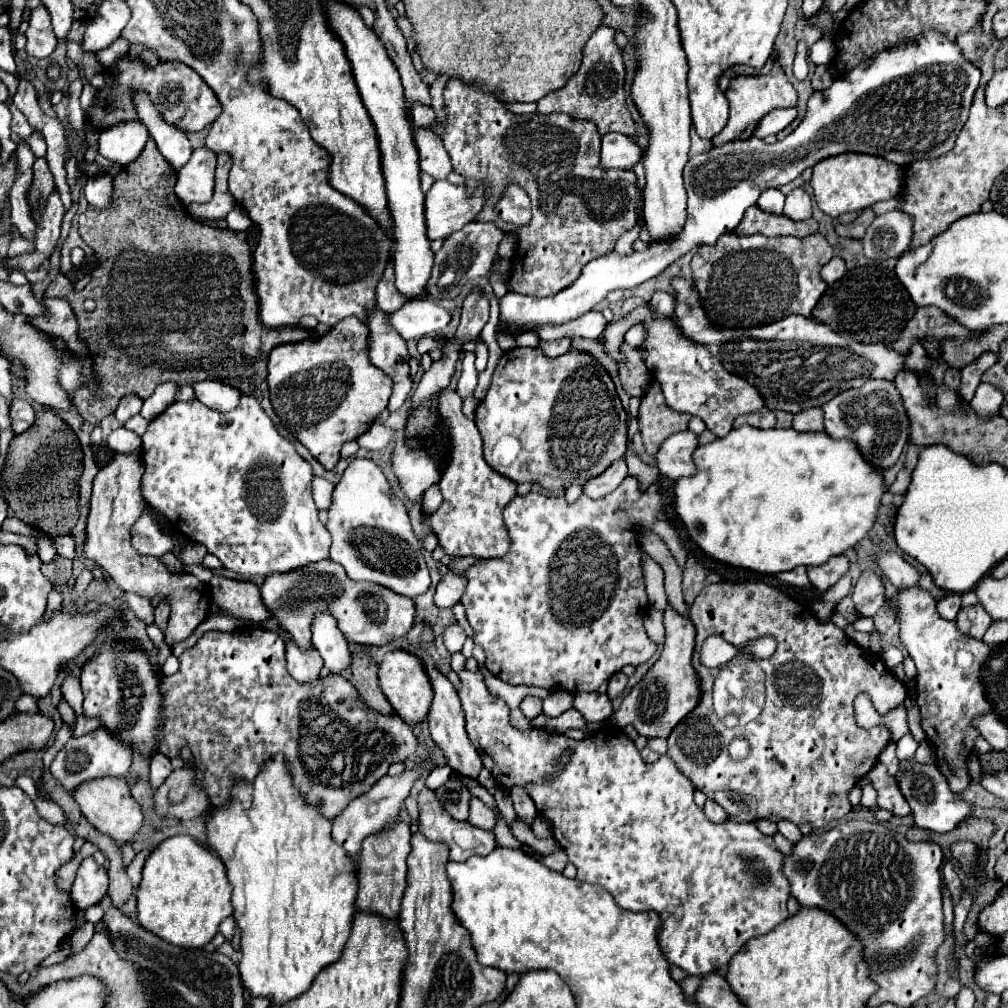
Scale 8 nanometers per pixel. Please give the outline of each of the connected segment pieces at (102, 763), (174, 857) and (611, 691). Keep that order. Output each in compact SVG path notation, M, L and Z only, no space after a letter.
M99 727L83 737L71 737L69 743L59 751L55 761L51 763L51 773L57 781L63 783L65 791L71 793L77 785L95 777L123 777L129 771L131 761L133 761L131 747L123 747L123 743L119 743L115 735L107 731L107 727Z
M175 835L175 837L161 841L145 861L143 879L141 879L141 885L137 887L137 919L139 919L141 927L145 927L147 931L155 933L157 937L161 937L163 941L167 941L171 945L191 947L191 949L203 947L215 937L219 923L225 917L233 915L231 891L233 891L233 887L227 879L223 861L215 853L211 853L209 849L199 845L193 837Z
M619 671L619 673L615 673L615 675L611 677L609 687L607 687L607 695L609 695L611 699L615 699L619 693L623 693L625 687L627 687L627 675Z

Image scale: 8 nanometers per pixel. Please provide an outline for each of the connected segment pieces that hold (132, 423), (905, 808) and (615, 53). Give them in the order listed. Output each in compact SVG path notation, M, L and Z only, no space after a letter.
M135 415L135 417L131 417L123 427L127 427L129 431L135 431L137 435L143 435L145 433L145 429L147 429L147 421L141 417L141 415Z
M877 763L877 765L871 769L869 779L871 779L873 787L875 787L877 793L879 793L877 805L879 805L881 809L887 809L889 813L893 813L893 815L897 815L897 817L905 817L905 815L911 813L909 805L905 803L903 793L899 791L897 779L887 773L887 767L885 767L883 763Z
M599 27L591 35L591 39L587 41L587 45L583 49L583 63L581 63L579 71L565 83L563 89L545 95L537 103L539 113L543 113L543 115L565 113L565 115L571 115L575 119L593 121L597 125L599 135L619 131L623 135L633 137L635 123L633 123L631 113L625 105L625 89L623 89L623 81L625 81L623 53L613 41L615 33L617 31L611 27Z

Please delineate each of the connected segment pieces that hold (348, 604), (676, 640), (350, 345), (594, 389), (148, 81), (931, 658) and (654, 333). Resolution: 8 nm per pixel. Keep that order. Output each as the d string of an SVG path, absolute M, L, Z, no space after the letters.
M331 559L311 563L293 573L269 575L261 585L261 597L271 615L285 631L291 633L301 649L309 647L313 615L323 609L331 609L343 635L361 645L387 645L393 639L401 639L413 627L415 619L413 599L399 595L389 587L379 587L377 583L353 581L347 577L343 567Z
M673 609L663 611L663 625L665 625L665 647L655 661L655 665L647 671L647 675L631 689L631 693L623 699L619 711L615 711L609 719L615 727L633 725L639 735L651 737L669 737L673 727L689 715L695 705L699 703L699 679L691 665L691 655L695 647L695 627L687 617L681 617Z
M343 319L329 333L321 337L309 337L297 343L277 345L269 355L269 375L267 375L271 403L285 425L285 429L309 449L309 453L331 471L341 459L341 447L347 441L361 437L379 413L387 407L391 397L391 377L383 375L377 367L371 365L367 357L367 327L361 319Z
M515 347L507 353L503 353L503 357L499 359L495 373L493 373L493 381L491 387L487 391L485 401L479 403L477 411L475 411L475 423L481 431L483 437L483 457L487 459L489 467L495 469L497 473L501 473L503 477L509 477L515 483L523 483L523 481L535 481L539 485L543 485L545 489L553 491L553 489L567 489L571 485L583 485L587 483L587 479L601 475L613 461L621 459L625 455L627 449L627 413L621 407L621 401L615 393L615 385L609 379L607 371L587 353L577 353L577 351L569 351L557 359L547 359L541 349L523 349L523 347Z
M125 55L111 71L101 73L107 81L95 93L95 103L87 109L87 125L95 131L103 131L113 123L139 120L133 102L133 91L145 91L155 107L161 111L163 119L185 133L205 129L221 113L221 105L211 87L207 87L207 83L203 83L203 79L199 79L199 75L191 71L191 67L187 67L185 63L159 63L157 67L149 69L143 67L137 57Z
M921 587L897 589L897 593L889 599L887 609L899 617L901 643L917 667L915 701L921 711L921 727L927 741L935 747L937 765L947 777L951 791L961 793L971 781L965 759L979 735L979 731L971 725L971 719L991 711L979 681L981 665L991 649L983 641L961 633L955 621L941 619L935 609L935 599Z
M645 303L637 309L633 309L627 317L621 317L619 321L611 323L605 327L605 331L601 333L599 341L603 343L603 351L609 353L613 357L615 363L623 363L625 357L621 353L621 347L625 343L625 333L633 327L633 325L643 325L645 329L645 341L641 343L641 349L645 351L645 357L643 357L643 363L647 365L647 369L653 373L655 381L659 381L661 385L661 391L665 395L665 401L671 409L675 411L681 411L681 413L689 413L689 415L695 415L699 419L705 421L707 429L715 435L715 437L723 437L727 435L731 429L733 429L733 421L743 415L743 413L755 413L759 409L763 409L763 399L759 397L759 391L755 391L755 387L751 387L745 379L739 379L739 375L733 375L733 373L727 373L723 369L723 365L719 363L719 359L715 359L715 355L711 355L711 351L707 351L707 347L703 347L703 343L695 343L691 339L687 339L681 331L679 331L679 325L671 319L671 317L663 317L663 315L657 315L651 307L651 303Z

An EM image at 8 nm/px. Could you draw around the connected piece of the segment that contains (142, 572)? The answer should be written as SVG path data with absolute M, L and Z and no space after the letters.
M115 453L113 459L95 475L93 481L93 497L91 497L91 513L87 519L87 543L83 547L85 555L95 561L101 569L109 573L109 577L123 589L133 591L143 597L153 599L155 595L169 597L171 603L171 619L167 629L163 631L165 643L171 647L179 641L185 641L197 625L209 615L211 591L207 583L195 583L193 575L171 575L157 557L139 555L131 545L131 525L141 517L145 509L145 499L141 497L141 477L145 465L139 453Z

